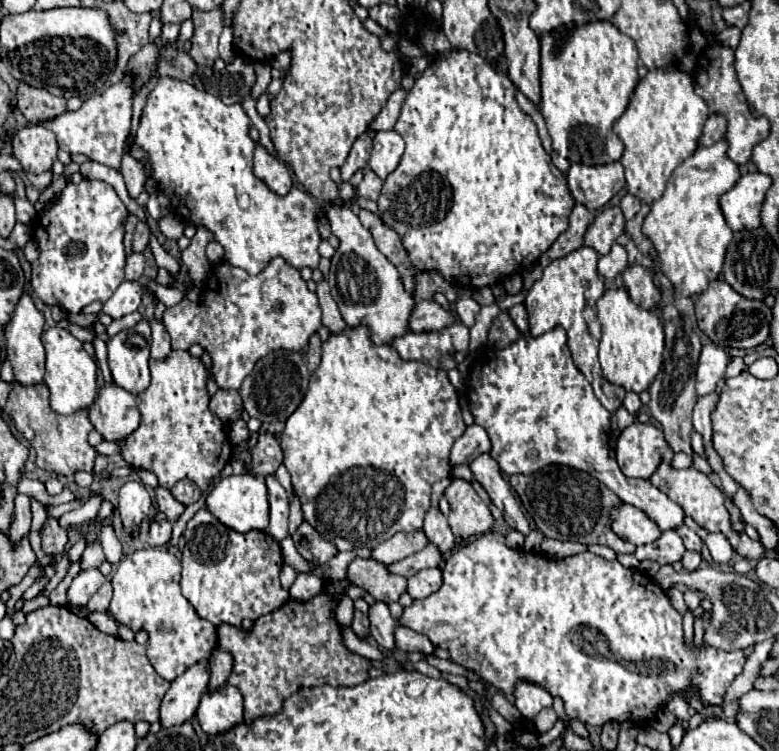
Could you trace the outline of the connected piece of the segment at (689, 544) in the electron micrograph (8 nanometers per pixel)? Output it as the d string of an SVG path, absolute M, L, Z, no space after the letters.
M683 525L683 529L677 529L677 533L681 535L681 539L683 539L683 543L685 543L685 547L689 549L689 551L695 551L695 553L701 553L701 549L703 549L703 541L687 527L687 525Z

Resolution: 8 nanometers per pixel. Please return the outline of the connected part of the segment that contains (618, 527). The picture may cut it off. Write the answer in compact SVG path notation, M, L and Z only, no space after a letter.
M623 503L621 507L615 509L615 513L611 513L611 519L613 519L615 533L631 541L633 545L653 543L661 537L659 527L643 511L635 509L633 505Z

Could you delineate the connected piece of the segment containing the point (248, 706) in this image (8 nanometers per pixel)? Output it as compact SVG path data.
M349 581L339 585L327 583L319 597L307 603L289 599L275 613L259 617L249 633L243 633L231 625L221 625L217 629L217 645L233 655L233 671L227 683L239 687L245 699L245 721L279 713L281 703L301 687L349 687L367 679L367 669L371 667L369 661L343 647L341 627L333 619L331 611L335 597L343 595L347 585Z

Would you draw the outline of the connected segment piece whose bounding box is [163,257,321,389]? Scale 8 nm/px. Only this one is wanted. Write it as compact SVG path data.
M283 257L271 259L259 275L249 275L227 261L219 261L211 267L201 299L183 299L175 307L169 307L163 315L163 325L171 335L171 349L189 349L197 343L211 355L211 369L207 369L207 375L215 379L219 389L241 389L243 379L253 371L261 357L277 349L299 351L307 345L309 337L321 327L321 307L317 295L309 291L307 283L301 279L299 269L291 267Z

